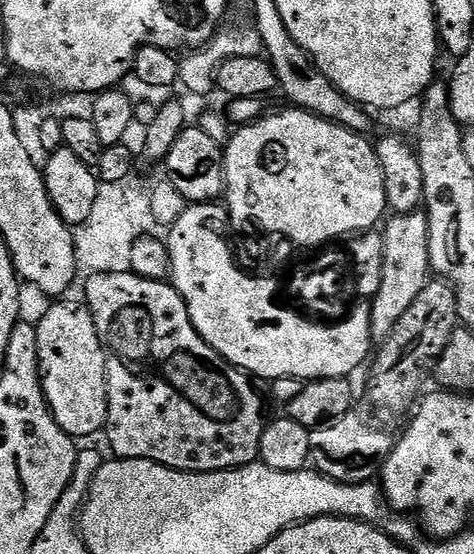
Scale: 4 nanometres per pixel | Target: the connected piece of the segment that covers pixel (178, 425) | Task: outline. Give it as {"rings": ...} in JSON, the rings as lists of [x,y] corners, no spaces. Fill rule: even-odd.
{"rings":[[[112,272],[111,274],[95,274],[87,277],[86,282],[86,298],[84,298],[85,305],[89,306],[92,312],[92,320],[96,324],[96,332],[102,341],[102,351],[106,357],[106,395],[108,396],[108,416],[106,417],[106,425],[104,427],[104,435],[110,441],[111,455],[114,458],[143,458],[144,460],[152,460],[161,466],[167,466],[173,470],[187,470],[189,474],[211,474],[217,470],[237,470],[239,466],[247,466],[250,462],[259,461],[258,453],[260,452],[260,436],[264,436],[264,428],[268,421],[268,415],[262,411],[262,398],[258,395],[258,390],[253,386],[251,375],[247,374],[245,370],[238,369],[237,366],[230,365],[230,361],[222,358],[212,349],[208,343],[200,336],[200,332],[196,332],[196,328],[192,324],[192,320],[188,316],[188,308],[186,302],[180,296],[180,292],[169,281],[157,282],[156,280],[148,280],[141,278],[140,275],[133,272]]]}

